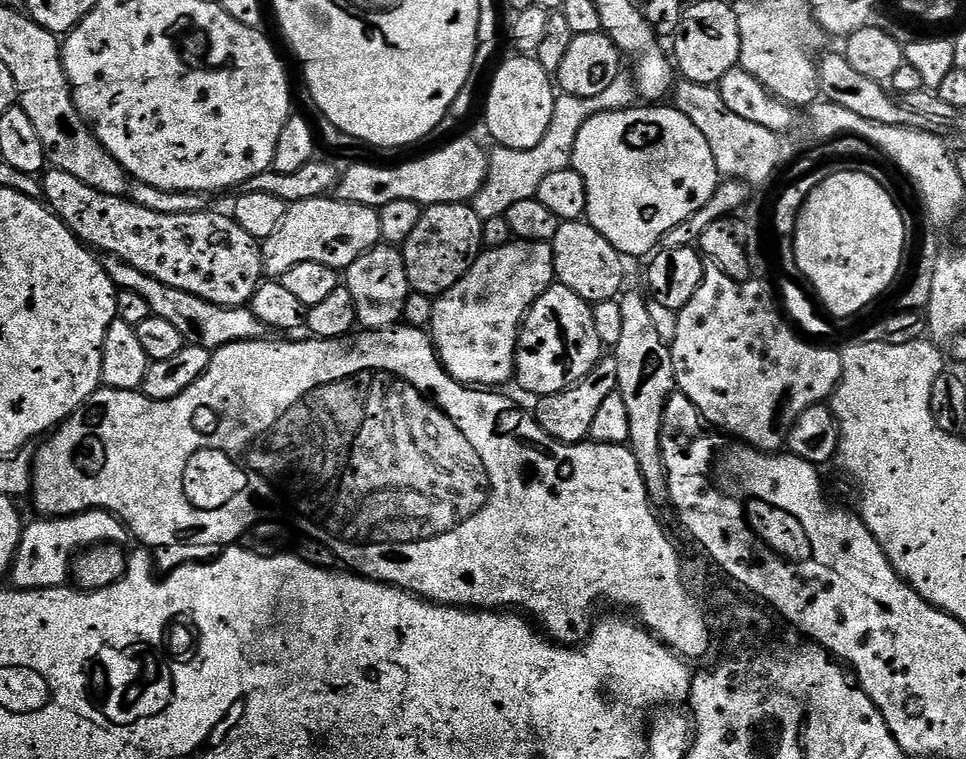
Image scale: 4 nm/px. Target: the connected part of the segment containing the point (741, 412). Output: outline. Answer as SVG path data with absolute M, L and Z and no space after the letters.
M705 259L702 286L698 286L694 298L690 298L690 302L686 302L683 310L677 312L677 330L670 343L672 357L674 358L677 389L686 398L690 398L690 402L694 402L694 406L699 410L700 415L713 429L724 434L731 434L737 441L749 444L751 448L758 448L761 452L779 453L785 447L788 431L794 426L794 422L798 422L798 418L803 412L810 410L810 406L825 403L835 392L836 385L839 384L840 375L842 374L842 358L837 349L819 348L816 345L819 343L809 342L803 335L800 335L801 337L796 335L800 334L786 319L785 313L778 307L777 293L776 296L772 293L772 288L766 281L759 280L759 278L735 280L730 278L730 274L723 272L714 261Z

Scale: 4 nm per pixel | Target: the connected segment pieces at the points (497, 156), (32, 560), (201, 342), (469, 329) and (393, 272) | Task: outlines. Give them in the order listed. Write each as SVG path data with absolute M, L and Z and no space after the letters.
M621 74L618 78L614 78L614 82L607 90L602 90L602 94L589 100L577 96L557 95L550 130L546 130L546 138L542 138L538 146L530 150L514 150L499 146L493 147L494 150L491 149L488 157L488 177L478 190L478 194L472 197L470 206L480 215L481 220L486 221L490 218L507 216L510 206L514 206L517 202L536 199L538 186L542 186L543 180L549 174L572 166L572 155L578 132L582 130L582 126L586 126L591 116L599 112L617 112L623 108L633 107L637 100L636 81L628 74Z
M79 512L77 516L62 516L59 518L36 518L36 521L25 527L24 535L20 537L20 545L16 551L16 560L12 563L10 580L20 590L38 590L39 588L63 588L69 583L73 571L74 557L85 549L99 544L123 545L124 539L129 539L130 532L126 525L109 512Z
M105 255L102 263L106 274L116 283L119 291L134 290L134 294L141 295L149 303L153 316L166 318L166 322L172 323L184 335L187 343L215 350L243 340L265 339L266 329L252 313L251 307L223 308L214 302L206 302L194 294L186 294L186 290L178 290L174 286L158 282L158 278L150 278L150 274L142 274L142 270L130 266L117 256Z
M516 240L501 248L489 248L481 251L479 258L470 266L470 270L450 290L435 297L434 318L430 335L444 371L460 384L479 386L492 390L496 384L504 384L513 379L516 370L516 344L520 340L520 330L524 317L534 306L539 296L552 287L556 271L551 243Z
M383 242L377 244L347 268L346 287L350 294L354 294L356 319L361 329L379 330L399 325L404 319L404 307L410 291L403 251Z

